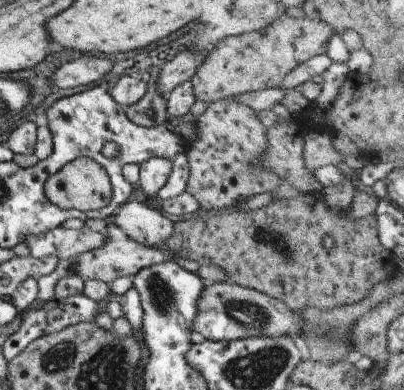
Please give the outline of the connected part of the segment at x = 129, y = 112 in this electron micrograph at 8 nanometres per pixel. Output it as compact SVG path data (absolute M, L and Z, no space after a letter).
M158 67L150 68L148 90L141 100L126 109L126 115L140 127L154 127L166 124L169 120L166 111L167 98L163 98L158 89L158 76L162 70Z

